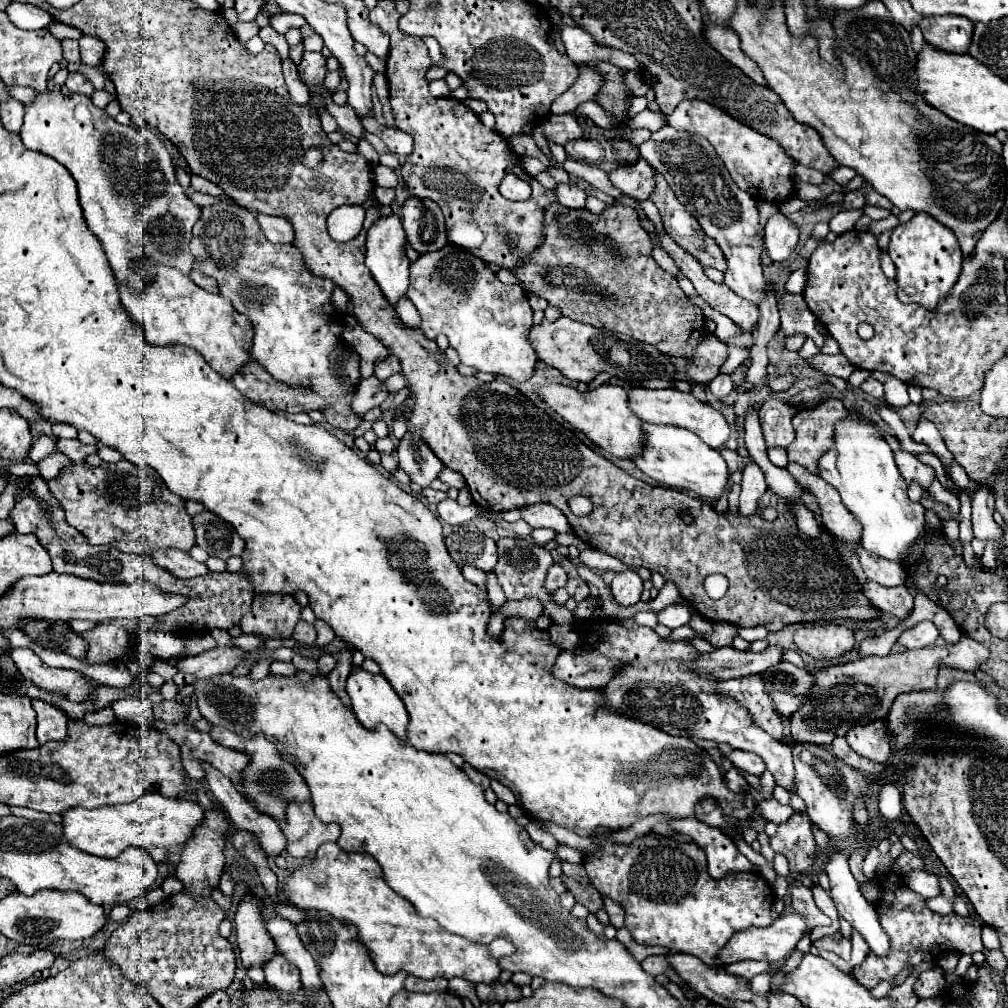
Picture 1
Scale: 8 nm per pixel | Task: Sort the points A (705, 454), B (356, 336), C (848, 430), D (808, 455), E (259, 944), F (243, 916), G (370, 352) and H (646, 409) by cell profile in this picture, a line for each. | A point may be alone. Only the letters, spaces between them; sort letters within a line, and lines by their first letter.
A
B G
C
D
E F
H

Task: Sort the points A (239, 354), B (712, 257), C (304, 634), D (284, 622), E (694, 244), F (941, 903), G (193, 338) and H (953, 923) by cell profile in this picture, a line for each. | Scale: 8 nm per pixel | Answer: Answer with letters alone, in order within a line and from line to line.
A G
B E
C
D
F
H

